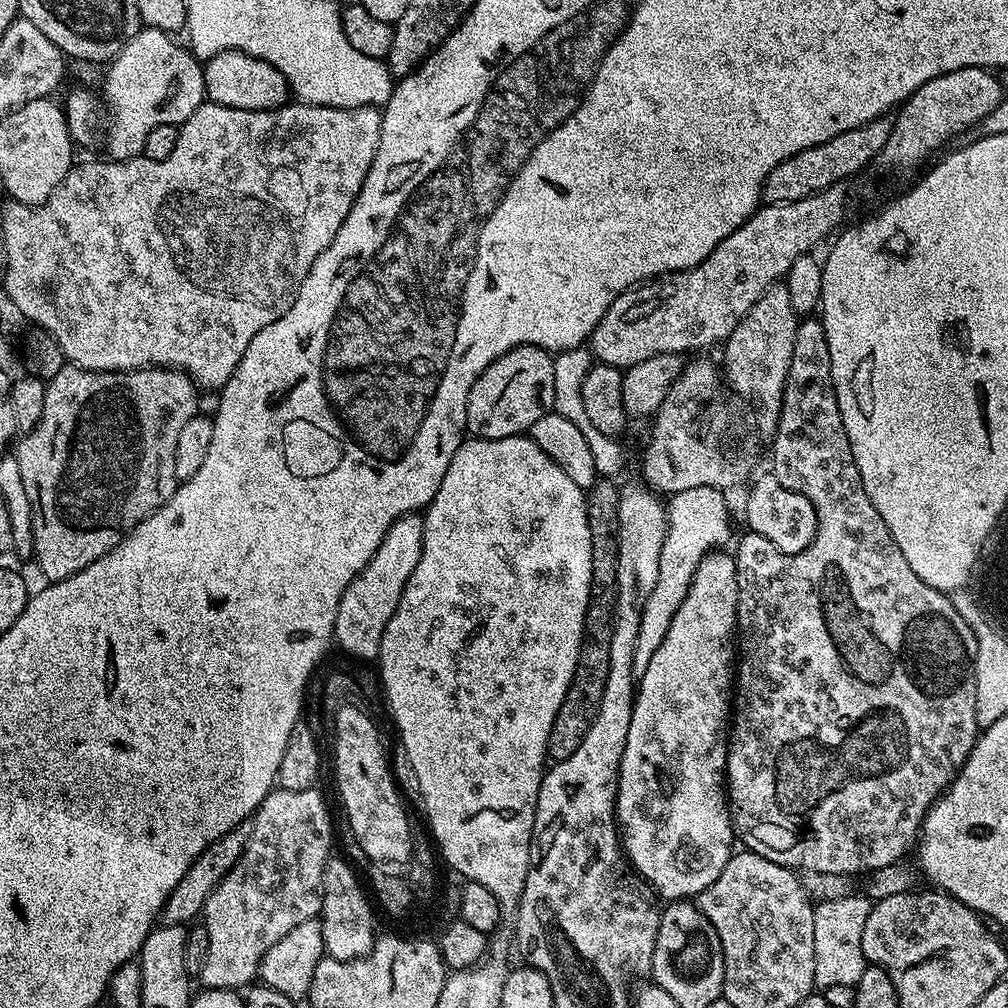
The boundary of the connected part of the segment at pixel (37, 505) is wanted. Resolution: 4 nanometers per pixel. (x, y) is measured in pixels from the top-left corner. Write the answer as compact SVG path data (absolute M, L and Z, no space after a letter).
M65 366L47 381L46 406L42 406L42 418L30 431L19 437L20 445L14 449L18 467L22 473L22 483L26 486L26 495L30 498L32 529L34 530L34 546L32 547L34 564L40 567L45 581L69 580L71 576L78 574L110 550L114 550L114 546L120 544L122 534L135 528L137 524L141 524L151 512L157 512L175 494L178 481L174 474L174 449L178 446L178 433L182 431L182 426L186 426L186 422L190 422L190 418L198 414L196 392L198 393L197 385L188 373L181 372L178 368L159 366L129 368L127 372L91 372L85 368Z

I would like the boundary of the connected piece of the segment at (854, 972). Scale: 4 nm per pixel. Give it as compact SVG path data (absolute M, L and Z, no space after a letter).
M863 894L819 901L814 907L814 958L816 959L817 989L830 986L854 986L862 978L866 961L862 954L862 930L873 901Z

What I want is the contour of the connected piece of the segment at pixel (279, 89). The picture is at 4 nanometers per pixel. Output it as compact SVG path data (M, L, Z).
M220 52L211 56L203 69L204 91L211 103L251 112L267 112L289 103L290 89L286 78L262 58L254 58L245 52Z

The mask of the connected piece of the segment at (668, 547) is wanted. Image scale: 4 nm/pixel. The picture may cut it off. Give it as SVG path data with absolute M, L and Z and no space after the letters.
M690 487L675 493L669 504L666 539L662 546L661 561L658 568L658 581L650 598L644 603L640 615L638 638L635 642L633 671L638 676L645 672L654 652L666 636L670 622L685 600L696 566L728 532L728 506L725 493L714 487Z

